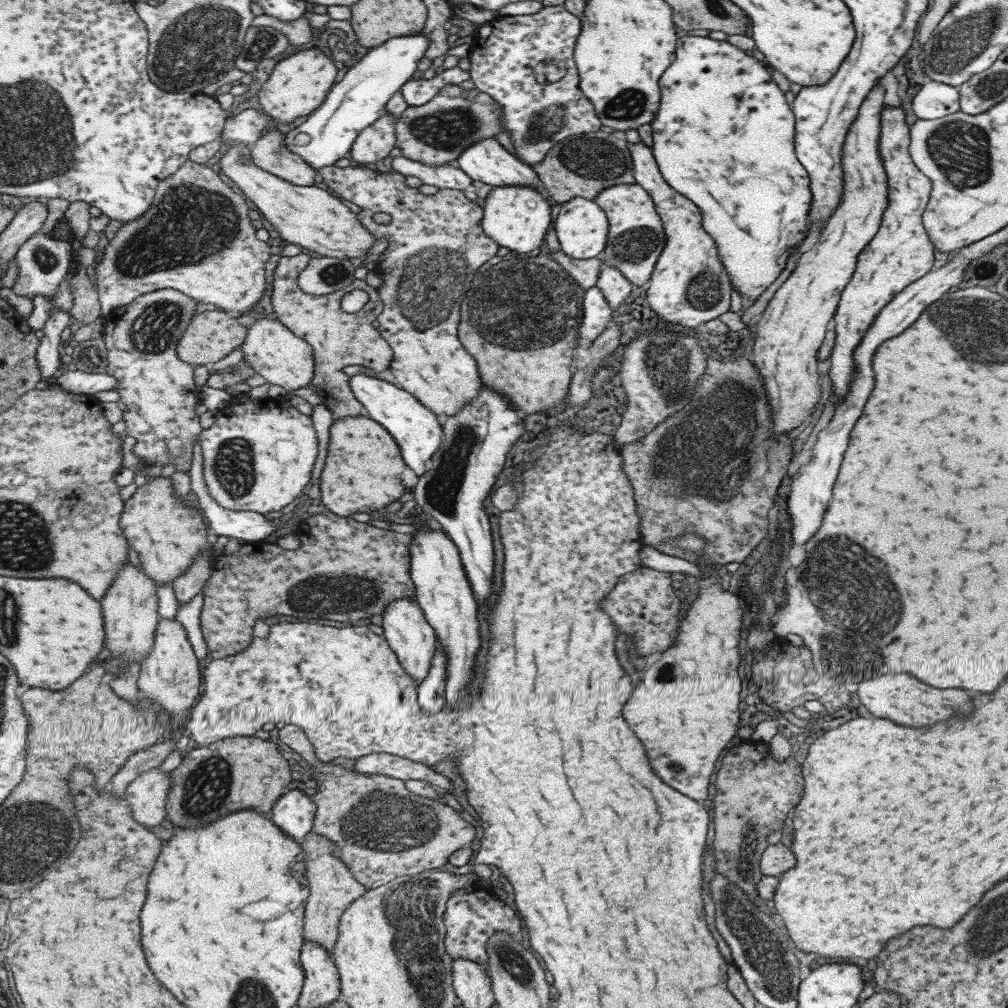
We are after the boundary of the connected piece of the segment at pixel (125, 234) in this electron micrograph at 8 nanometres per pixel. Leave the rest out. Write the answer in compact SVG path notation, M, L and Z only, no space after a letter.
M187 161L181 169L172 174L171 177L167 177L164 181L160 182L158 191L156 192L155 202L151 208L143 217L138 218L135 221L124 223L123 226L115 232L114 237L109 240L108 245L102 252L102 259L96 265L96 284L98 293L100 294L100 301L102 302L102 314L104 318L110 314L112 310L116 308L131 304L136 298L143 296L147 293L155 292L156 290L163 289L177 289L188 294L191 298L194 298L197 302L203 304L214 304L219 310L227 311L230 314L249 314L251 308L263 298L265 294L265 262L269 258L269 246L265 244L265 241L257 238L257 230L253 226L253 220L249 220L249 206L247 206L246 196L237 194L233 188L229 188L221 176L217 172L213 172L211 168L207 168L204 164Z

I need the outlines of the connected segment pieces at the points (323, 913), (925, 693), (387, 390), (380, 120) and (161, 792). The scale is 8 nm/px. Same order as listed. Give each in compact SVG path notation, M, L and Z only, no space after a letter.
M312 832L303 838L300 845L305 854L304 870L309 870L309 910L305 910L304 937L306 941L320 944L330 952L336 941L341 913L351 901L367 892L367 889L357 882L341 859L331 854L334 844L328 838Z
M887 674L887 676L875 676L867 682L857 684L857 702L861 702L867 712L871 712L877 718L887 718L895 724L903 726L931 726L935 722L947 720L955 710L961 708L961 714L965 716L971 710L969 696L963 690L949 688L949 690L937 690L931 686L925 686L923 682L917 682L909 674Z
M355 374L349 378L349 387L353 397L363 406L367 418L377 421L393 438L402 461L417 476L422 475L425 472L424 462L441 446L441 421L405 390L373 376Z
M384 111L371 124L362 128L350 146L351 158L361 165L369 166L385 158L396 146L394 119Z
M157 767L144 772L126 788L125 800L143 826L155 828L167 819L171 781L171 772Z

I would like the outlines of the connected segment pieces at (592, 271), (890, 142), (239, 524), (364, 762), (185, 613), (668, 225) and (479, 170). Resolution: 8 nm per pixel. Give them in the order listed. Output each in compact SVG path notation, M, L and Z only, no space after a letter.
M559 249L550 252L548 257L553 259L583 290L595 286L602 267L599 257L574 259L567 257Z
M885 105L880 110L878 151L887 181L887 204L881 214L877 232L856 256L852 277L840 292L834 316L834 347L829 355L828 368L832 392L837 400L845 396L847 386L853 380L854 352L864 332L872 324L876 314L892 298L914 280L933 270L934 246L922 225L922 212L928 201L931 182L914 164L909 156L909 127L904 121L901 107Z
M195 440L195 448L193 448L193 462L191 462L191 468L189 468L188 476L191 481L191 490L198 496L198 502L200 503L200 510L203 512L207 523L209 524L209 530L213 536L227 536L234 537L235 539L243 539L248 542L256 542L267 538L271 532L275 532L280 525L285 522L281 522L278 517L273 517L272 520L265 518L265 514L259 514L252 511L233 511L223 508L220 504L209 494L207 485L205 484L204 472L203 472L203 457L202 449L198 440Z
M371 752L367 756L356 758L352 769L354 772L360 772L361 774L382 774L402 780L404 783L428 781L441 792L451 788L451 782L433 772L430 768L384 752Z
M199 592L193 600L190 600L186 605L181 605L178 608L178 615L176 619L185 625L188 630L189 640L193 645L193 652L197 658L203 660L209 654L207 641L205 640L202 626L200 625L202 606L204 595Z
M639 141L628 143L628 149L634 182L654 202L666 240L648 278L647 304L665 322L700 330L707 322L729 310L732 290L729 275L720 261L715 241L701 226L701 212L697 206L667 186L648 146Z
M493 137L484 138L474 142L471 146L464 148L456 158L454 165L464 174L469 176L471 181L483 182L491 187L496 186L530 186L544 192L541 181L537 179L531 166L517 160Z

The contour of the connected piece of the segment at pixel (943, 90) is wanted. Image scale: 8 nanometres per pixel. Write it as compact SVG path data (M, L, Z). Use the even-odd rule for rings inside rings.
M926 79L912 98L912 111L921 120L938 119L959 111L958 90L954 86Z

